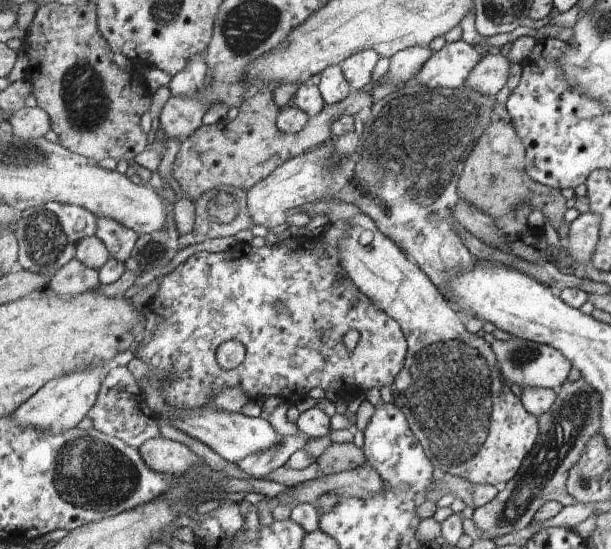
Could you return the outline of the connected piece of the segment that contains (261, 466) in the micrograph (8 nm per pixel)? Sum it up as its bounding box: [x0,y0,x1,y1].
[238,431,310,479]

